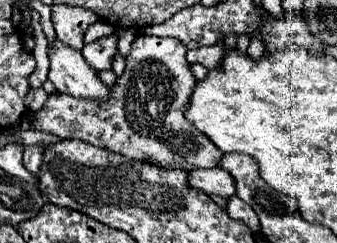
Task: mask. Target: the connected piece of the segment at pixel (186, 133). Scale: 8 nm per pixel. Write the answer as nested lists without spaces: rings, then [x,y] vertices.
[[[138,35],[126,57],[126,71],[112,87],[106,105],[52,93],[44,107],[36,111],[38,117],[34,127],[60,139],[80,139],[94,147],[104,147],[112,153],[146,161],[162,169],[212,169],[220,165],[222,151],[184,119],[194,83],[196,79],[188,69],[186,49],[180,41],[174,37]]]

